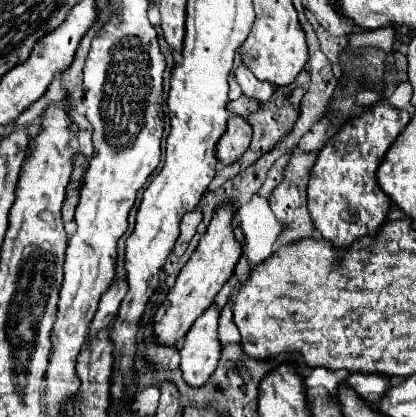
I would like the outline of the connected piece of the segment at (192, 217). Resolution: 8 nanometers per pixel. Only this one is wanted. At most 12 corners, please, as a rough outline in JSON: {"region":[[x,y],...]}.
{"region":[[199,208],[181,220],[181,234],[173,254],[181,256],[203,220]]}

